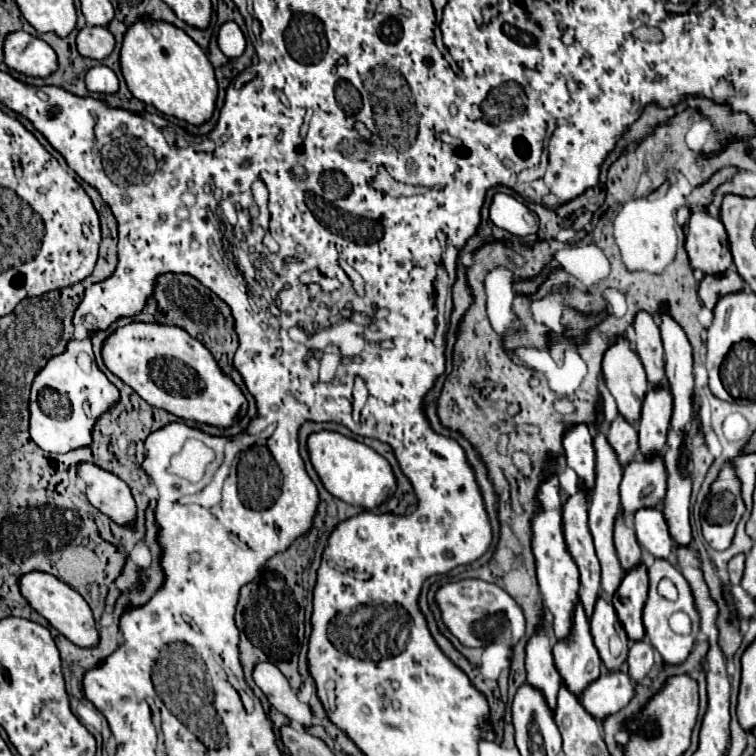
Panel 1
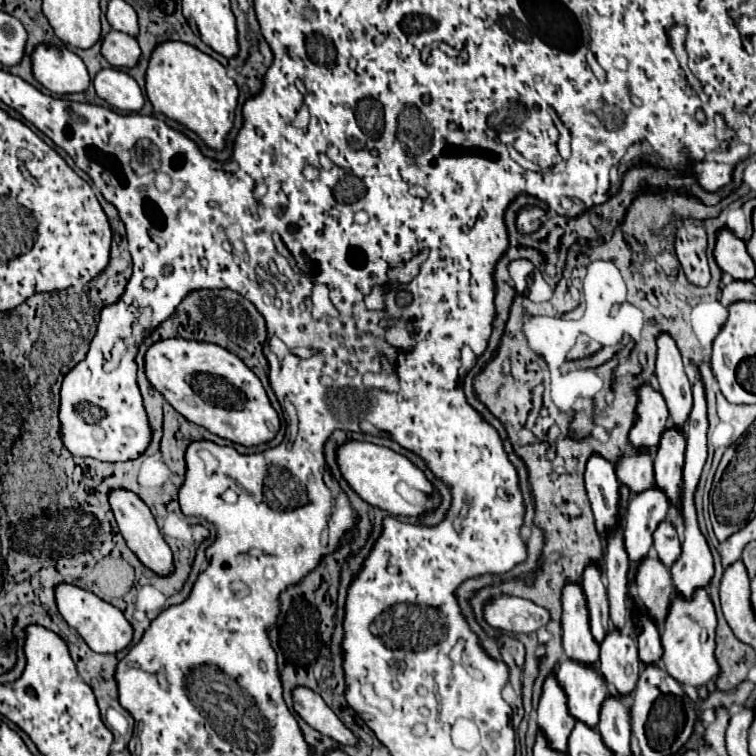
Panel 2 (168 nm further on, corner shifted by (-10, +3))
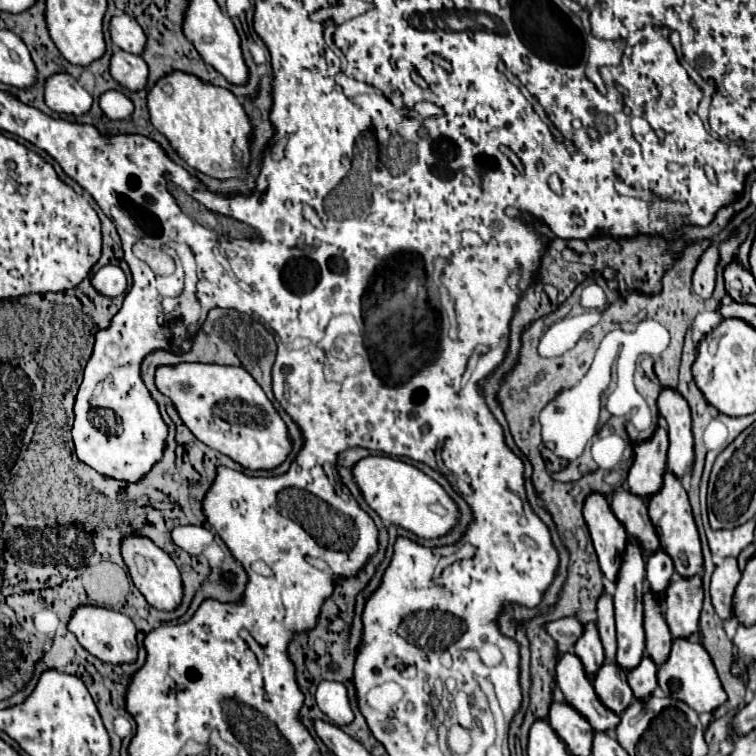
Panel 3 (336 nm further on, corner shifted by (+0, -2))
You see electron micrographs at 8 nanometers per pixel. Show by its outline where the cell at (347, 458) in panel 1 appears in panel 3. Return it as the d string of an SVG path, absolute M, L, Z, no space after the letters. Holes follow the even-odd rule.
M368 456L356 464L354 480L364 494L364 500L384 522L402 526L420 538L430 540L446 536L460 522L458 504L448 496L448 492L436 480L406 462L388 456Z

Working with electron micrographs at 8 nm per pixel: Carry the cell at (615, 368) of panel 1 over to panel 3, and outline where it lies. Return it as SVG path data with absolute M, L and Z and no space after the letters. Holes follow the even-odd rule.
M658 428L654 438L634 446L634 464L628 472L628 488L632 494L648 500L662 488L666 474L668 434Z

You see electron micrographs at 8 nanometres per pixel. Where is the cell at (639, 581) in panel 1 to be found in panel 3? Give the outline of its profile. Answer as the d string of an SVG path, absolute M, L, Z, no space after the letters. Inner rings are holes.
M644 658L640 662L640 668L634 668L632 672L628 672L628 684L634 692L634 698L644 702L652 696L654 688L658 686L656 682L656 664L650 658Z

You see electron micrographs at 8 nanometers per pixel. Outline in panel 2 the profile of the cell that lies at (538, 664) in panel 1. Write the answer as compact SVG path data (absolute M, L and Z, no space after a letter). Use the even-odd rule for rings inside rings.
M550 671L542 685L540 705L538 705L538 725L548 737L550 745L558 751L566 751L568 735L574 727L574 717L566 707L566 693L556 679L556 671Z

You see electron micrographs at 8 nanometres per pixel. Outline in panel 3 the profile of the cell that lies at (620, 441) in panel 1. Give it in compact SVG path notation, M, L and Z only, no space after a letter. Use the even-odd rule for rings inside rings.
M620 488L612 494L610 508L626 528L628 538L636 540L644 554L654 554L660 550L660 540L656 536L656 528L652 528L652 522L648 520L648 506L644 500L636 500L632 492Z

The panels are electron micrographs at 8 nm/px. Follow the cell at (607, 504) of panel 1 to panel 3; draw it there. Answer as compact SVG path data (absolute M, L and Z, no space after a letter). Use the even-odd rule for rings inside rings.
M604 592L598 600L598 632L606 652L606 662L614 664L616 660L616 628L614 628L614 604L612 598Z

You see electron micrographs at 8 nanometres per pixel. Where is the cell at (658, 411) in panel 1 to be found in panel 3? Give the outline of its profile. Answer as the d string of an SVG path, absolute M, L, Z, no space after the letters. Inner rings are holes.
M668 472L668 476L664 476L664 488L656 496L652 496L648 512L650 512L650 520L652 520L654 528L656 528L656 534L660 538L660 546L674 560L676 572L682 578L690 578L690 576L702 574L704 558L702 558L700 534L698 534L698 528L696 528L696 522L694 522L694 514L692 514L692 508L690 508L690 502L688 502L688 494L682 488L680 480L676 480L676 476L672 476L670 472ZM680 554L688 556L688 566L682 564Z

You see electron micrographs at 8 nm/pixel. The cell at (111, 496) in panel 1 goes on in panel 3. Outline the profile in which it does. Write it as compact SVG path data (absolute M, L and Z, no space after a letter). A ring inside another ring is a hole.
M142 536L126 538L124 544L122 544L122 556L124 556L124 562L128 566L128 572L132 576L134 586L142 592L142 596L146 598L146 602L152 608L172 612L182 604L184 588L182 588L180 570L176 568L174 560L164 550L160 550L152 540L142 538Z

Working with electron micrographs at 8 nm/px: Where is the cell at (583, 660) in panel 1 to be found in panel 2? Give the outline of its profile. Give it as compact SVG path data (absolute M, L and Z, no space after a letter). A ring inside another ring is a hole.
M564 659L556 671L558 683L566 691L570 715L588 727L596 727L602 699L608 693L606 679L590 665Z

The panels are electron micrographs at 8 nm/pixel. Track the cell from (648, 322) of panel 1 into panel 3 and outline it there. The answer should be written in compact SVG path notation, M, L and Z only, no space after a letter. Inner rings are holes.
M666 388L658 398L658 408L670 428L668 470L676 478L682 478L684 474L692 474L696 452L694 452L690 408L686 400L678 392L672 392L672 388Z

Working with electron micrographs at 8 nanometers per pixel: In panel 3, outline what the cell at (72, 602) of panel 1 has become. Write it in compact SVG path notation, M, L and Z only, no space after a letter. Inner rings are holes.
M80 606L70 622L68 622L68 630L78 638L78 642L96 658L100 658L102 662L108 664L130 664L136 662L138 658L138 642L136 642L136 626L134 622L116 610L108 610L108 608L100 608L100 606Z

